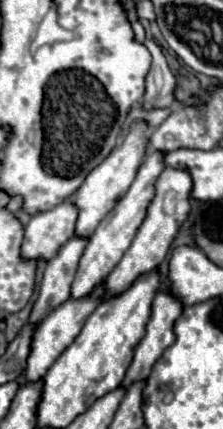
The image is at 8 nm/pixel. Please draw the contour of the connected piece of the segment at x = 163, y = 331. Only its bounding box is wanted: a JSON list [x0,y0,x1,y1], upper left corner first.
[123,291,183,385]

